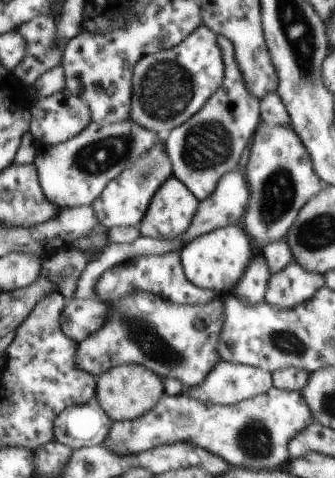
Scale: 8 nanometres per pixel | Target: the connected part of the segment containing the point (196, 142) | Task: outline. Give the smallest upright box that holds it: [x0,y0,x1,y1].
[164,37,260,203]

